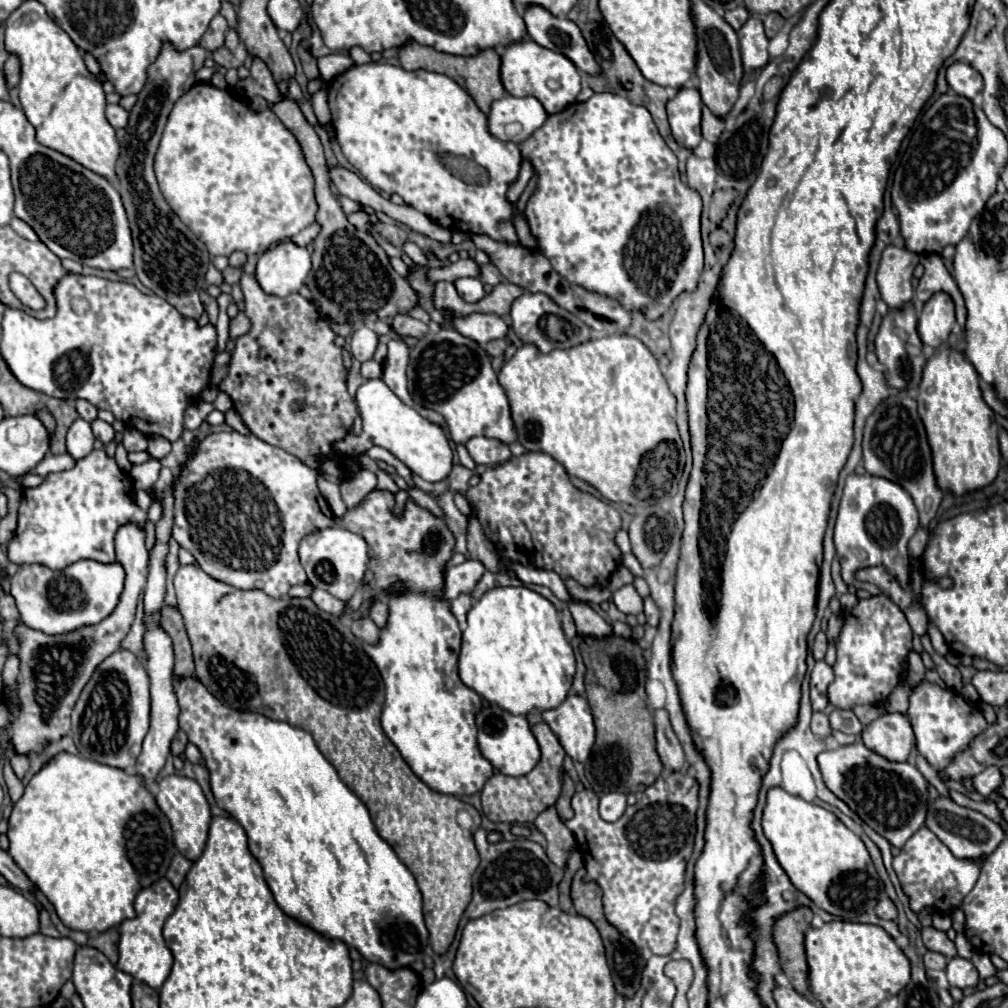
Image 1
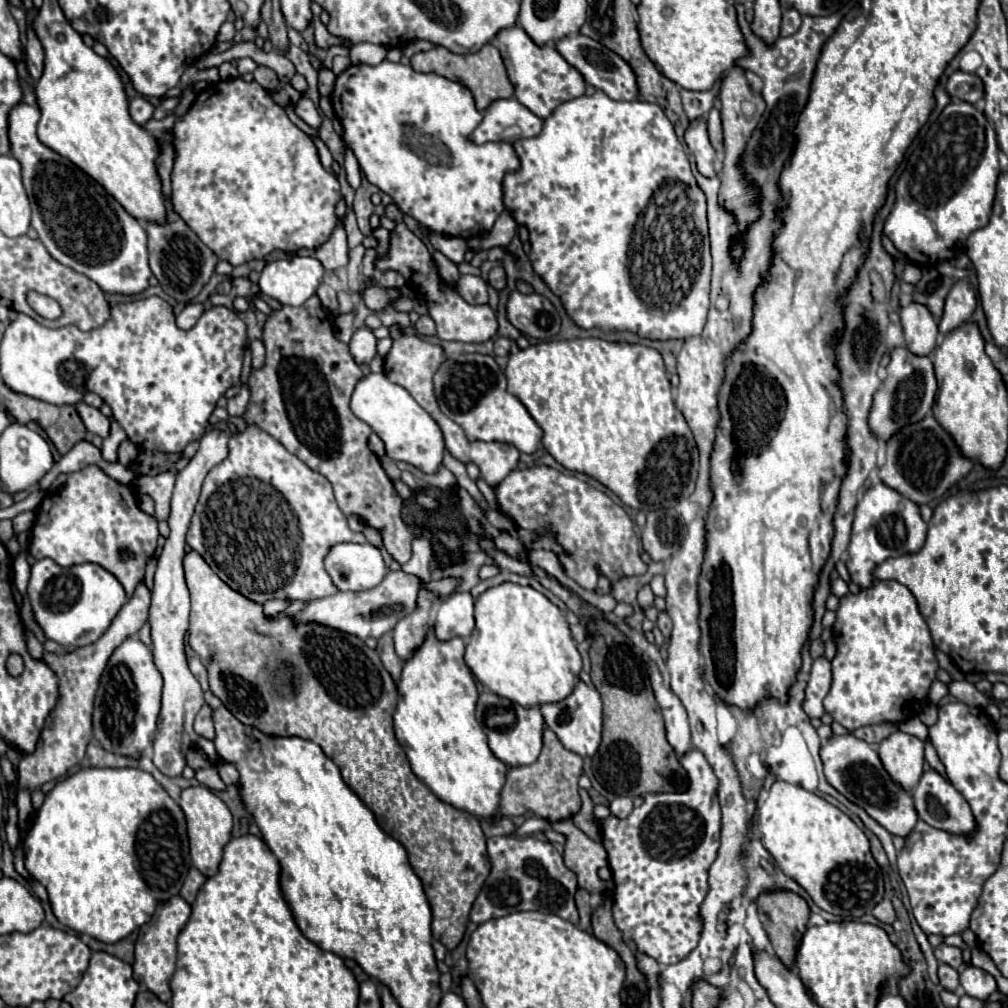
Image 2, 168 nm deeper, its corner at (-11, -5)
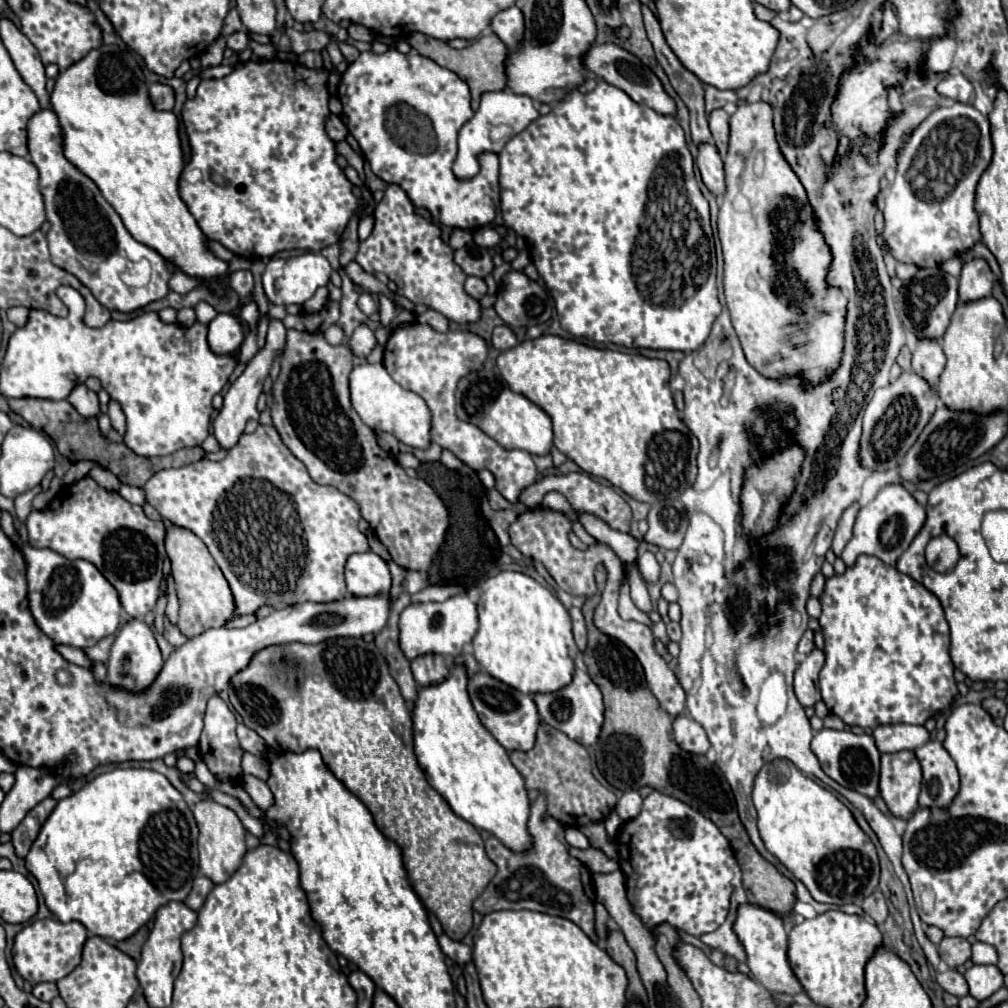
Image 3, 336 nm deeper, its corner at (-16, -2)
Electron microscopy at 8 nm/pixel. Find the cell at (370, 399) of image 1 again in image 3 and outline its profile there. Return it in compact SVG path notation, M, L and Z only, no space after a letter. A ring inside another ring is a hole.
M358 364L350 374L350 398L352 406L362 418L364 424L368 424L374 432L390 432L394 434L402 444L428 450L432 442L432 412L428 410L428 404L416 394L406 388L402 388L398 382L390 378L386 368L378 364Z

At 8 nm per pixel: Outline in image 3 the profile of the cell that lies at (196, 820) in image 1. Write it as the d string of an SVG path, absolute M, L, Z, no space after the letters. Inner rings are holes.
M200 800L194 806L194 818L198 822L198 852L200 852L200 872L208 878L212 878L214 884L220 884L228 880L234 870L242 864L242 856L246 852L246 842L244 834L246 828L242 826L240 818L236 816L234 810L214 802L214 800Z

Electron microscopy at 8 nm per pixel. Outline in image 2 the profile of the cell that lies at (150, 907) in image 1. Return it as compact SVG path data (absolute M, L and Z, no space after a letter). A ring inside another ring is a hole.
M179 895L171 897L171 901L159 905L159 909L153 915L153 921L141 927L139 939L135 943L135 963L133 963L135 981L143 983L151 993L155 993L165 1003L171 999L169 981L171 981L171 975L175 971L177 935L185 927L189 915L191 915L191 905L187 905L187 901L183 901Z

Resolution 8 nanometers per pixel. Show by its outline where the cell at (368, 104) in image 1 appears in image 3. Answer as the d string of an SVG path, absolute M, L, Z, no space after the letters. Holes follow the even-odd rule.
M390 48L388 52L384 54L372 54L372 52L362 52L358 56L358 60L354 60L348 70L342 74L342 82L338 84L338 98L342 100L342 108L344 108L344 120L346 120L346 126L348 126L348 132L356 138L358 146L362 148L362 156L364 160L370 164L372 172L382 178L384 182L388 184L398 184L402 186L402 190L408 194L410 202L416 206L416 208L424 208L430 212L432 220L438 222L438 224L444 224L444 226L450 226L450 228L462 228L462 230L472 230L474 226L486 226L486 224L492 224L494 218L496 218L496 210L498 210L498 204L500 204L500 182L498 182L498 154L492 154L492 152L484 152L480 154L478 162L480 162L480 172L470 178L470 180L460 180L452 174L452 164L456 160L456 138L458 138L458 130L472 118L474 110L470 106L470 90L468 90L468 84L458 78L454 72L438 66L436 62L420 56L418 52L408 52L408 54L400 54L398 50Z

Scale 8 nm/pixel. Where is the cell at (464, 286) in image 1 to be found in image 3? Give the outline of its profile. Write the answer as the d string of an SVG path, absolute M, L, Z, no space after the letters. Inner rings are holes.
M468 276L468 278L466 278L466 292L468 292L472 298L480 300L480 298L486 294L486 282L484 282L482 278Z

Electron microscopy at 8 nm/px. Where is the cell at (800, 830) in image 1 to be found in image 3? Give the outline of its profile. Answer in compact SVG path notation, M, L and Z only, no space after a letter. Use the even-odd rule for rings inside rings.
M790 760L768 762L754 780L752 798L768 852L810 890L816 902L860 904L878 888L880 864L872 840L832 792L806 778Z

